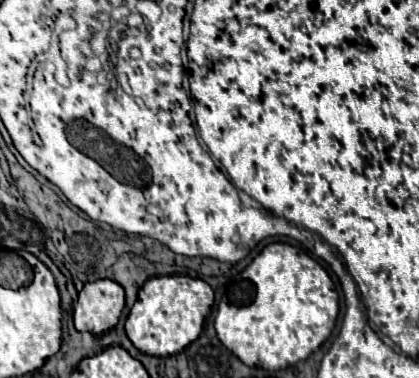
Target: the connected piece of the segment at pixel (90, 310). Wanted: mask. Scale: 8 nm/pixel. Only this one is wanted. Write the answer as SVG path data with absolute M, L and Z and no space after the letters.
M96 280L92 284L86 284L82 292L78 294L78 302L74 306L74 326L78 332L90 332L94 336L108 334L116 324L118 316L124 308L124 290L114 280Z

